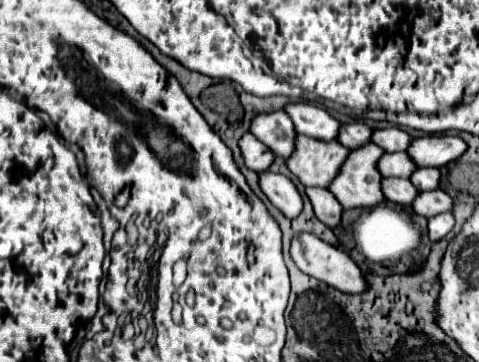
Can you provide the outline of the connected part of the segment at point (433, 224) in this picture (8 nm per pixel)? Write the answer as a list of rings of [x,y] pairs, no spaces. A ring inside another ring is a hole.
[[[439,213],[439,215],[431,217],[427,221],[429,239],[431,241],[439,241],[441,237],[445,237],[453,229],[453,225],[455,225],[455,221],[453,221],[453,215],[451,213]]]

